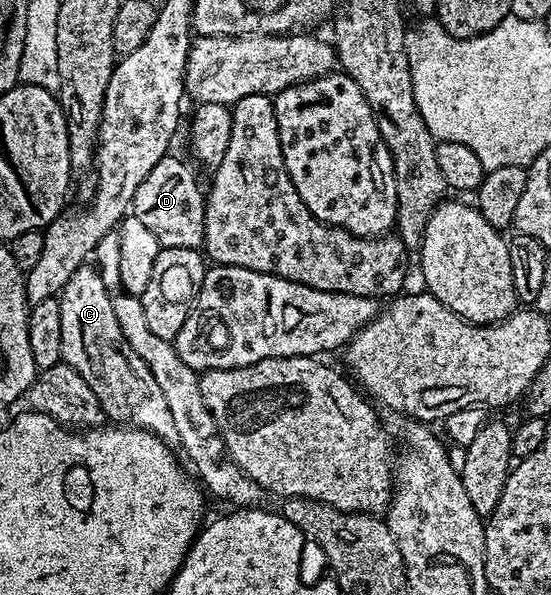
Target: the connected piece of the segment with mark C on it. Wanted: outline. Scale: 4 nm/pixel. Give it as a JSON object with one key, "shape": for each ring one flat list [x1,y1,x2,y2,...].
{"shape":[[85,264,77,268,77,272,69,276,69,284,65,284,59,303,63,361,81,372,85,384,89,384,97,400,101,400,104,415,112,423,147,430,168,444,178,443,169,404,157,380,153,380,149,364,129,348,125,332,121,332,121,324,117,324,117,312,113,312,112,291,107,289,98,265]]}

